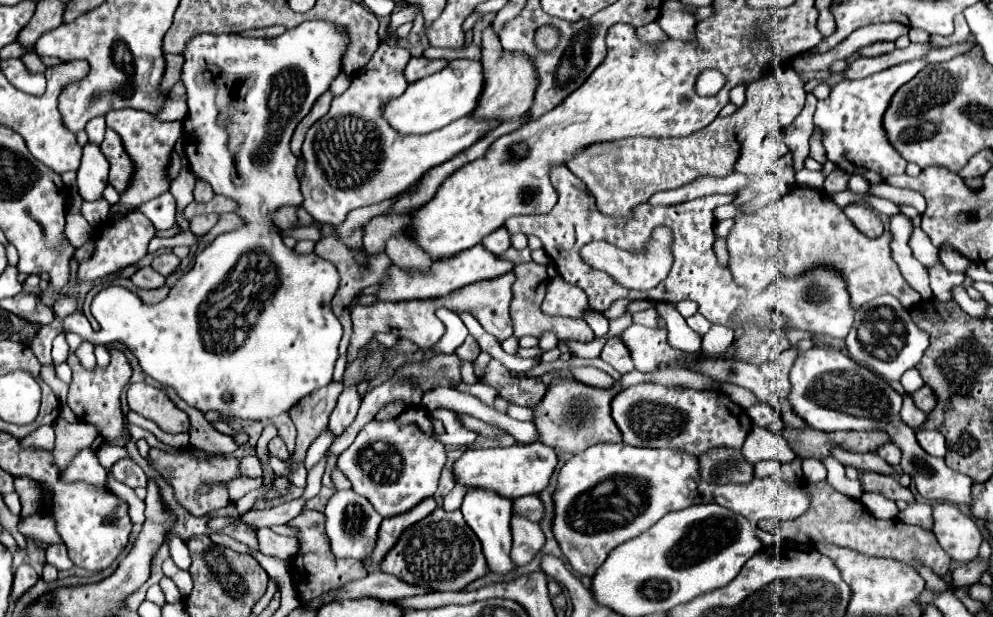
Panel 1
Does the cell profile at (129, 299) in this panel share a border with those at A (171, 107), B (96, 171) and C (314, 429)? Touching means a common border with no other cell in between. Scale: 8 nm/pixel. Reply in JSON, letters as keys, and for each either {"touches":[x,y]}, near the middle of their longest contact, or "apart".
{"A":{"touches":[187,111]},"B":"apart","C":{"touches":[309,394]}}

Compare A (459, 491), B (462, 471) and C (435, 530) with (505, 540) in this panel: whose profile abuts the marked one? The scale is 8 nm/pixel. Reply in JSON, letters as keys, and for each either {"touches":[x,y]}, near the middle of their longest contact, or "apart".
{"A":{"touches":[463,498]},"B":{"touches":[493,490]},"C":{"touches":[477,538]}}

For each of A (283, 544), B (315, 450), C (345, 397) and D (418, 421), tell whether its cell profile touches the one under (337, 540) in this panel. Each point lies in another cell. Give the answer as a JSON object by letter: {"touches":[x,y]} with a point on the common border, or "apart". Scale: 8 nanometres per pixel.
{"A":"apart","B":"apart","C":"apart","D":{"touches":[368,501]}}

